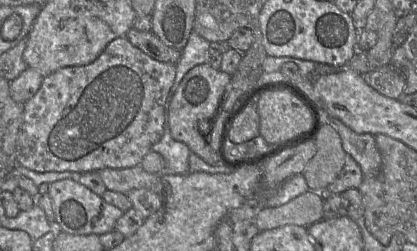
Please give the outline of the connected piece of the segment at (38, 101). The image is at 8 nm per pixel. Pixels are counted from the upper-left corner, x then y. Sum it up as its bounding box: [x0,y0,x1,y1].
[16,37,176,173]

